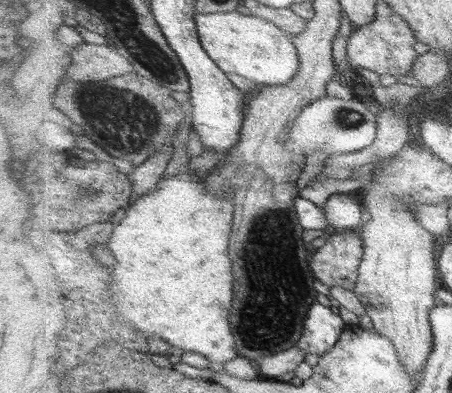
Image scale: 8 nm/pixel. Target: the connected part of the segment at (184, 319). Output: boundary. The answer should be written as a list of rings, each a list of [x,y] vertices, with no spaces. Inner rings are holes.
[[[188,172],[165,176],[154,194],[136,198],[126,212],[126,218],[116,226],[112,238],[108,240],[118,262],[111,273],[111,293],[118,308],[116,312],[124,320],[132,322],[146,338],[160,336],[185,352],[206,355],[215,366],[223,367],[241,356],[230,318],[236,286],[234,262],[230,258],[230,238],[237,203],[216,200],[206,192],[210,192],[206,177]]]

